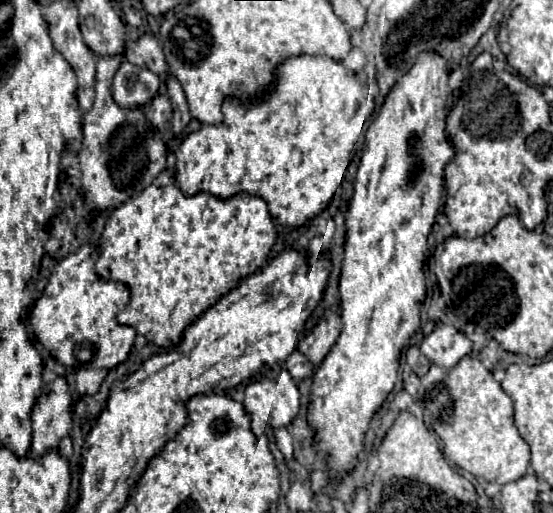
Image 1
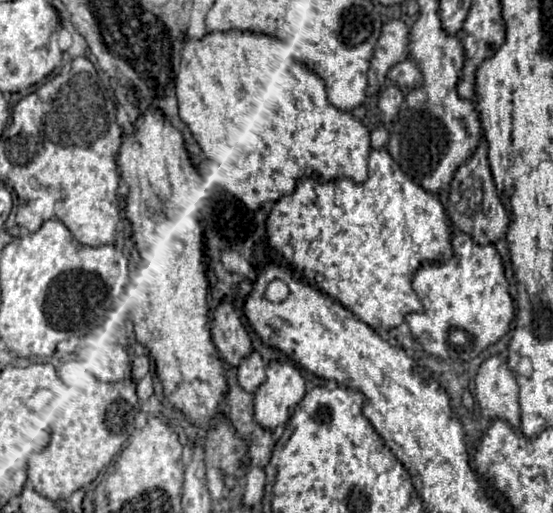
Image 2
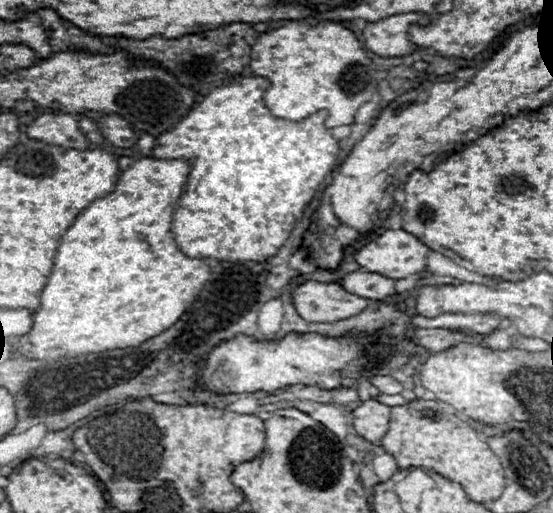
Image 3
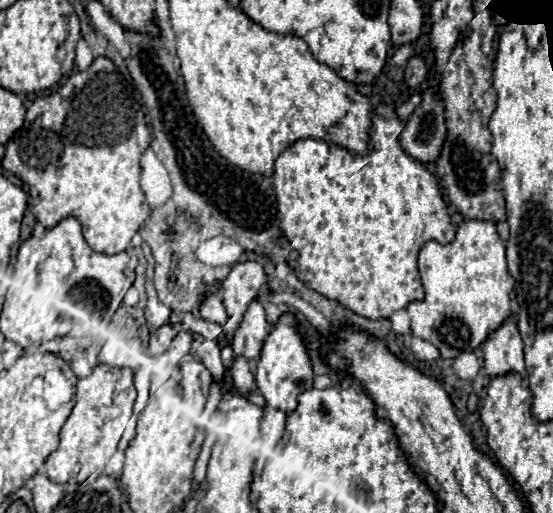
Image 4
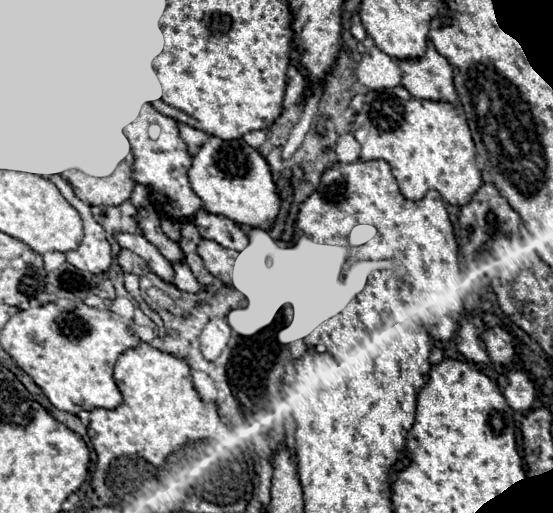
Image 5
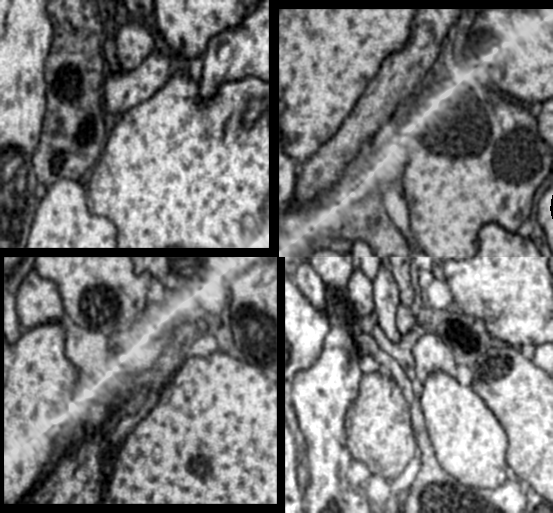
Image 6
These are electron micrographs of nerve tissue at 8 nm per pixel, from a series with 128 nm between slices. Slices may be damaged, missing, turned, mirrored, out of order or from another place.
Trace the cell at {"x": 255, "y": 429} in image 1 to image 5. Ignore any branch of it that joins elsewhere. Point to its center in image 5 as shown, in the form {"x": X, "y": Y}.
{"x": 233, "y": 179}

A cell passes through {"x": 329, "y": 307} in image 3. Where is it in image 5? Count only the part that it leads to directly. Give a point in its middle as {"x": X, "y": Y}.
{"x": 226, "y": 266}

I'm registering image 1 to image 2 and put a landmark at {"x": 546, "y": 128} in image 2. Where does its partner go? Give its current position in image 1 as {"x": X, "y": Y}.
{"x": 0, "y": 133}

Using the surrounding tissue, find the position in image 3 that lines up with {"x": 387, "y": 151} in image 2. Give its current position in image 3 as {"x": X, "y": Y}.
{"x": 170, "y": 138}

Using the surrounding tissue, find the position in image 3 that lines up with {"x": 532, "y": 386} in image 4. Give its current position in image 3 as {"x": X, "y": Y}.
{"x": 406, "y": 5}

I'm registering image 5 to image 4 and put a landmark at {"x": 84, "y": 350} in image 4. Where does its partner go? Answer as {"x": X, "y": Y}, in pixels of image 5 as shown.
{"x": 55, "y": 278}

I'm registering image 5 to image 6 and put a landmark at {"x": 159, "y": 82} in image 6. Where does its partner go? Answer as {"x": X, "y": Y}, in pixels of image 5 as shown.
{"x": 461, "y": 338}

